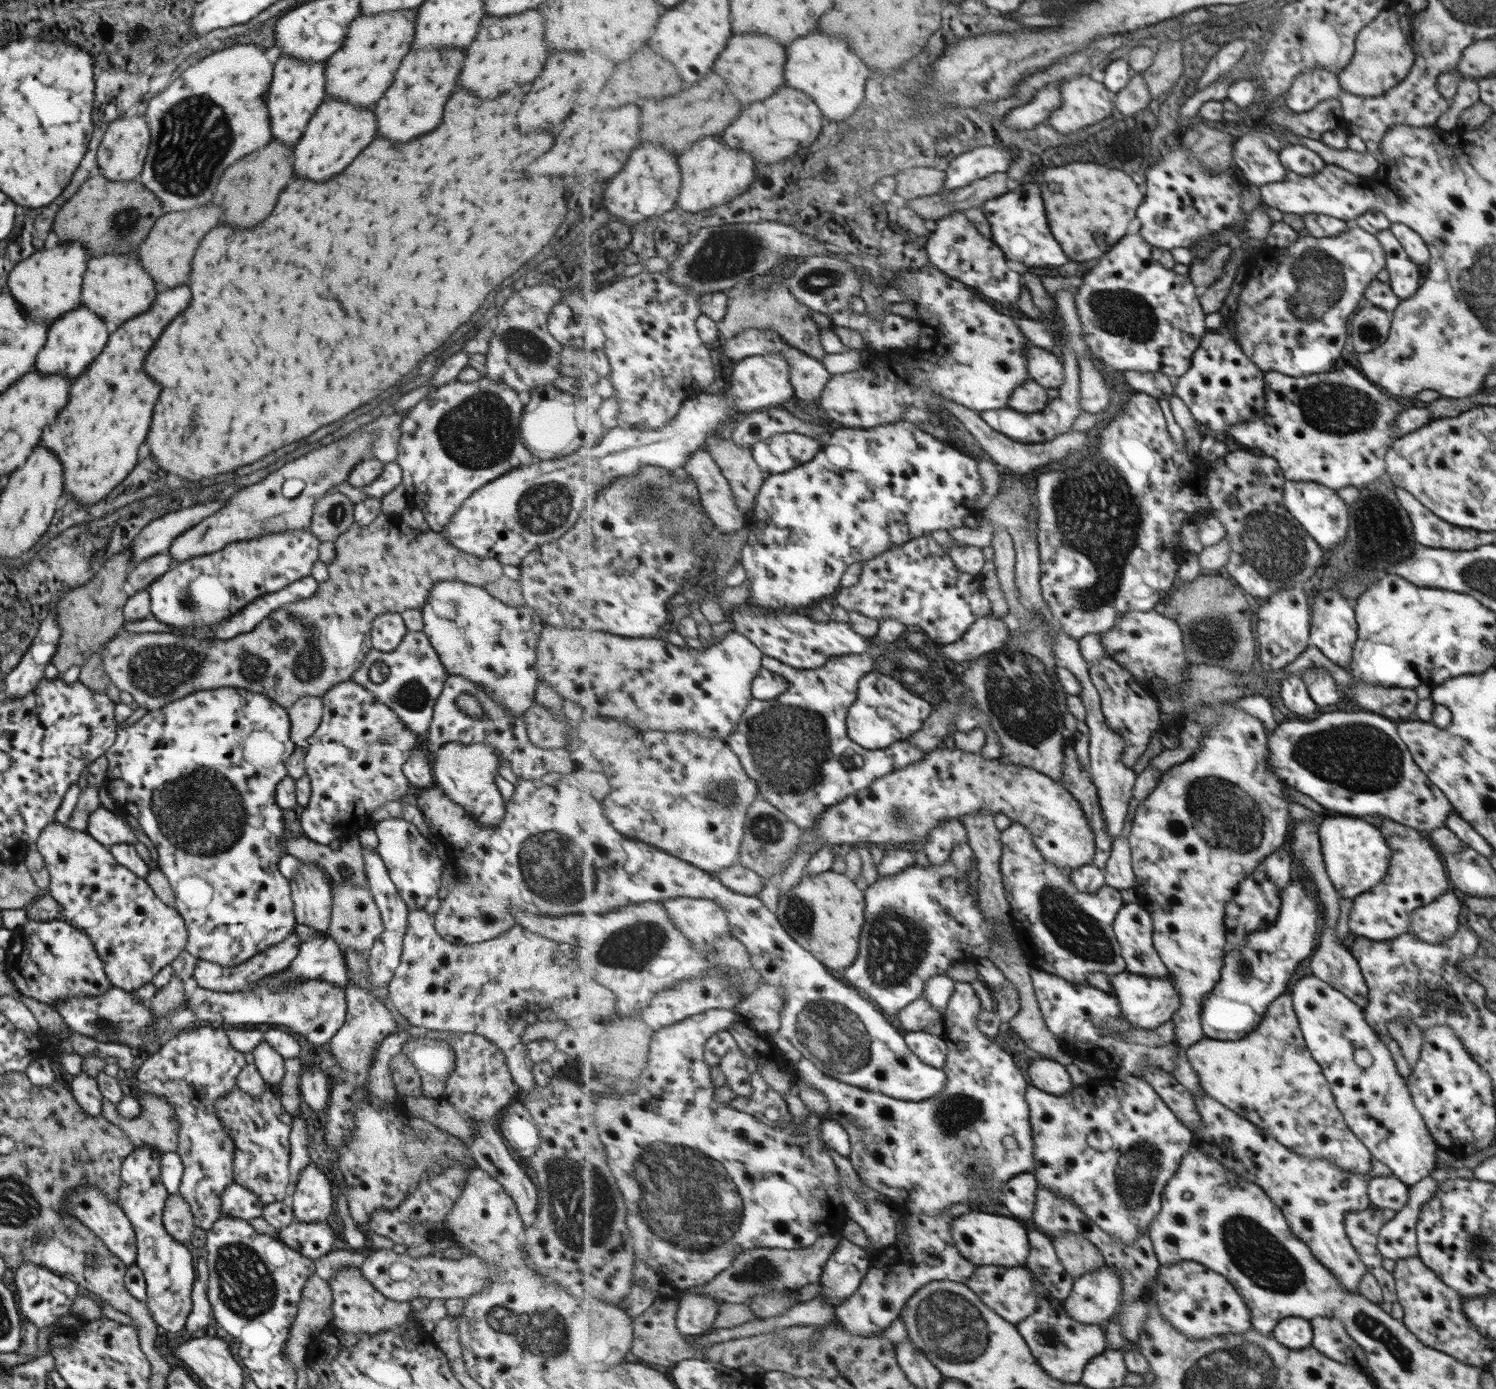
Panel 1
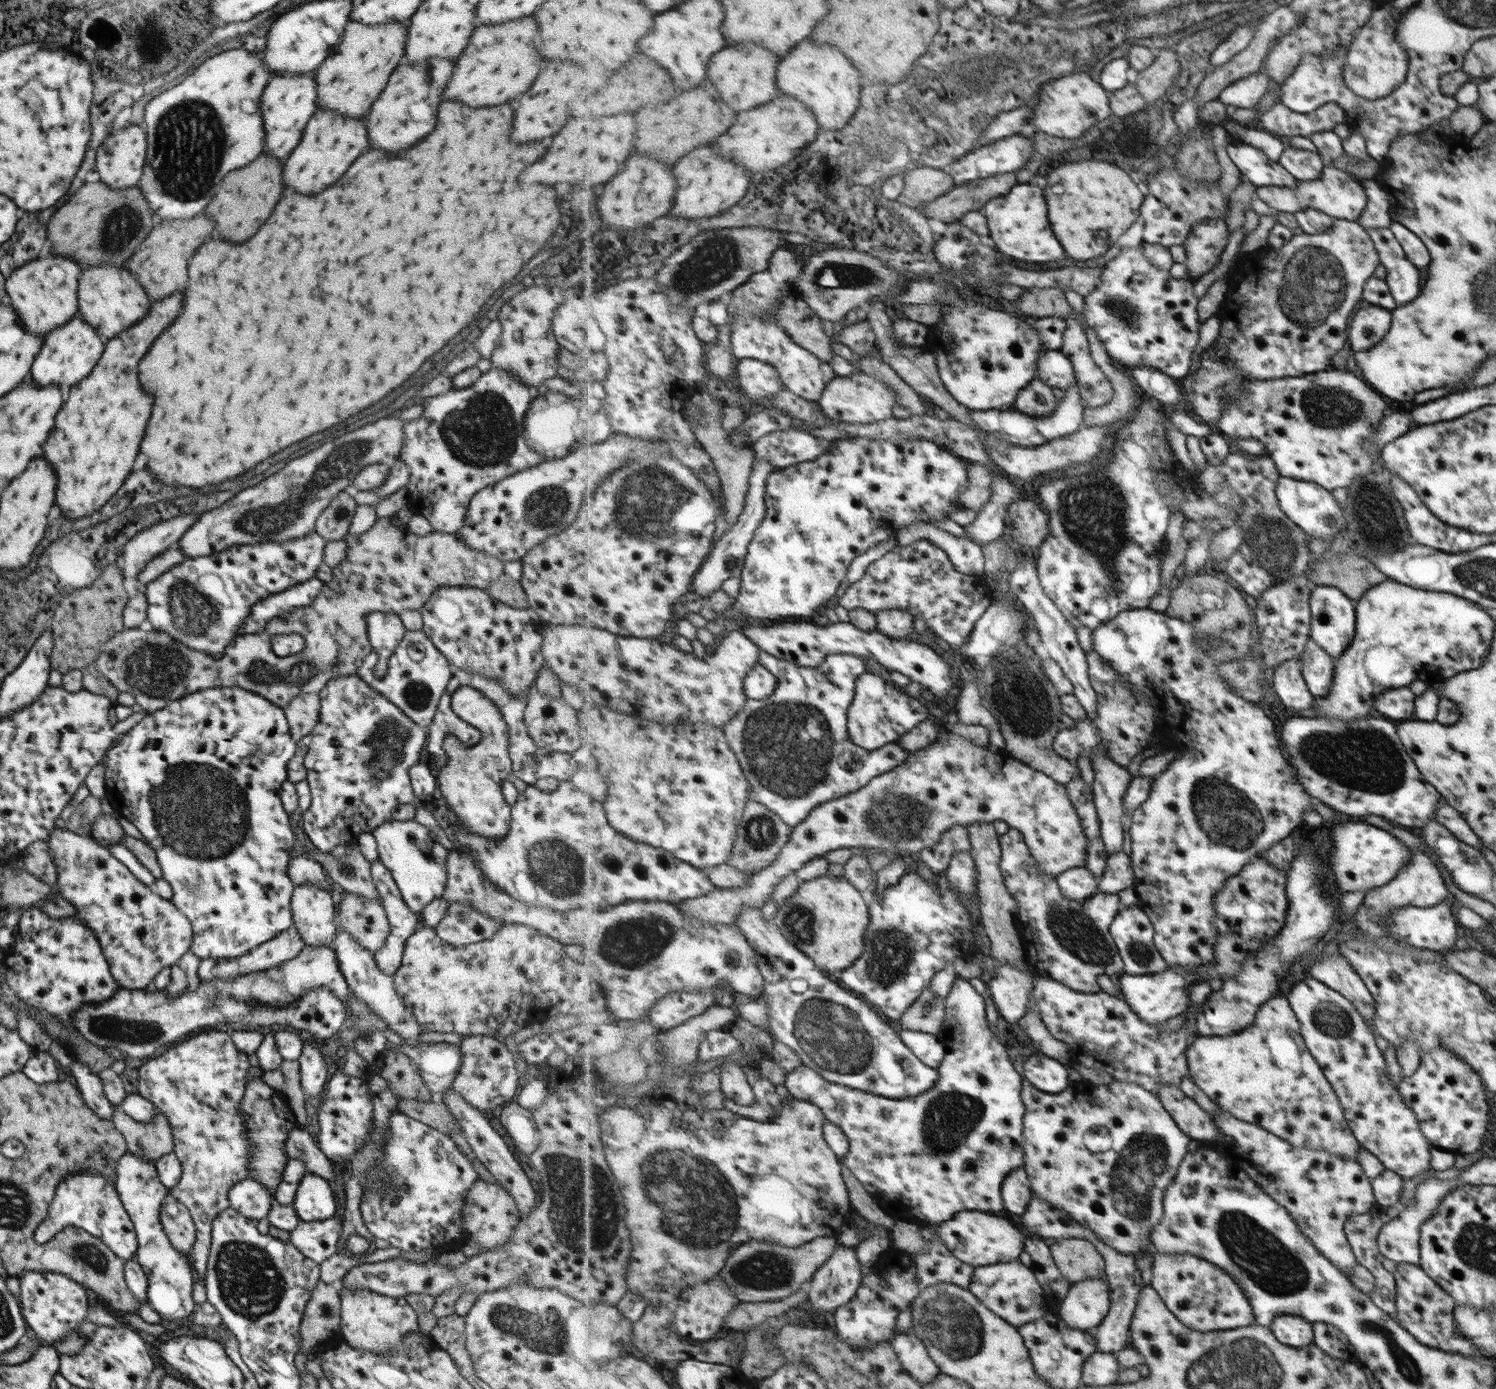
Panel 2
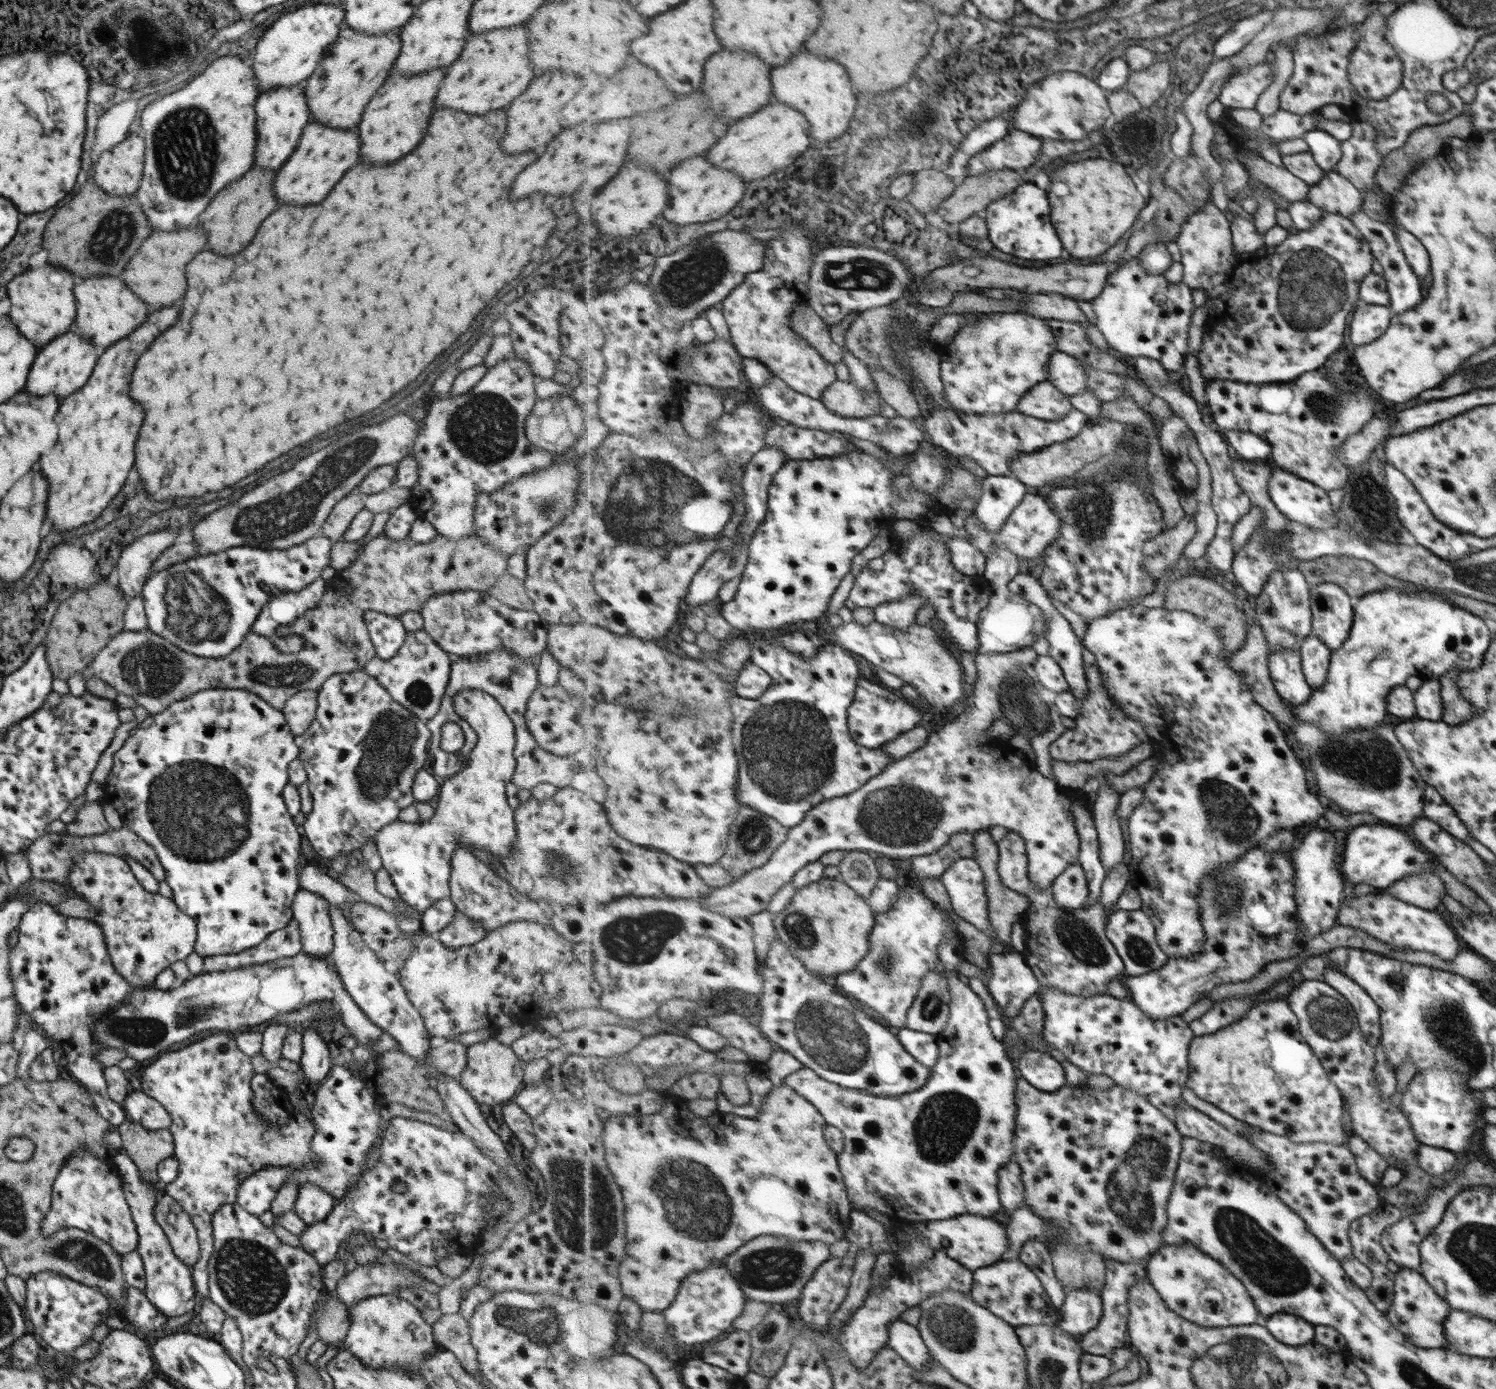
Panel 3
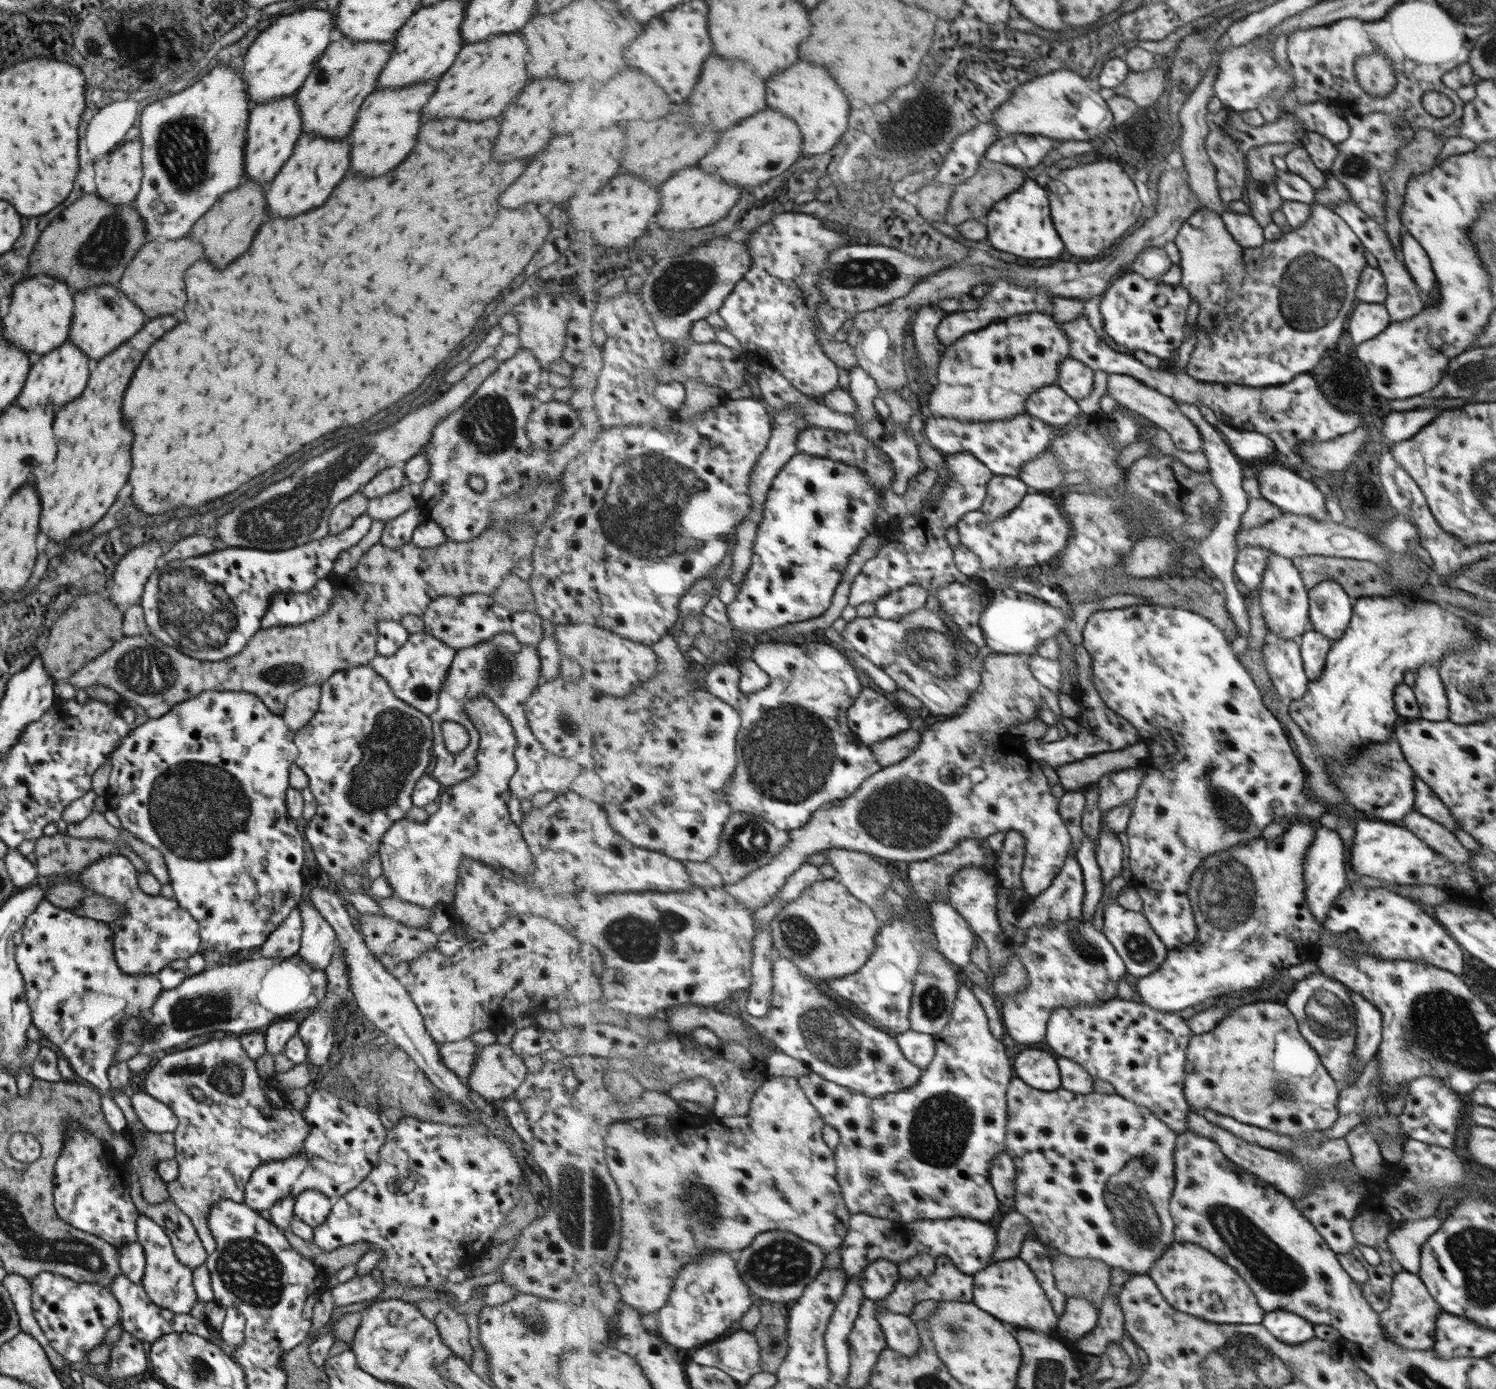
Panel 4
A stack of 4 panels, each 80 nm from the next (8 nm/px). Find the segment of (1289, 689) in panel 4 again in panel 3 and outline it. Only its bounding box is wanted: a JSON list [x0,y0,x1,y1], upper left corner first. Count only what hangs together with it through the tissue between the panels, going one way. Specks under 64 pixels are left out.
[1268,647,1312,706]

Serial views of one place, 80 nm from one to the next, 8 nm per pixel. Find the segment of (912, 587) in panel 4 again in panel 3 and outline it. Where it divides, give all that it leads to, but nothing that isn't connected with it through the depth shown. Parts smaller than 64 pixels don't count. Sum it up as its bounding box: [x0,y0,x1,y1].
[875,595,925,630]

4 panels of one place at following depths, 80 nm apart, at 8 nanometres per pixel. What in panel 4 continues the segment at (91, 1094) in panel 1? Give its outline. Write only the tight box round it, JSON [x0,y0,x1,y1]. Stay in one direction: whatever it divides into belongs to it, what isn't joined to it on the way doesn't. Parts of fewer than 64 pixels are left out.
[14,899,162,1133]

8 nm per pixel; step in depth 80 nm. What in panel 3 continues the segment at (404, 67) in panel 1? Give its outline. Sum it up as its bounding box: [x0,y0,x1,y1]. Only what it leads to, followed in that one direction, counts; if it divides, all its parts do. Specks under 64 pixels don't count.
[355,68,446,164]

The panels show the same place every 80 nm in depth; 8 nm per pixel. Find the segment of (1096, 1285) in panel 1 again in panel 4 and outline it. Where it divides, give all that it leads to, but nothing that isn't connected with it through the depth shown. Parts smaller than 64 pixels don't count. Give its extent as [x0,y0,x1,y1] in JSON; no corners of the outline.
[1057,1298,1099,1341]

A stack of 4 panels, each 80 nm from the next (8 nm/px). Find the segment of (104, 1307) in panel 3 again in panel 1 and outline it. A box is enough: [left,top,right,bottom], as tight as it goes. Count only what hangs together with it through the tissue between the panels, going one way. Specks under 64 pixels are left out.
[11,1261,79,1333]

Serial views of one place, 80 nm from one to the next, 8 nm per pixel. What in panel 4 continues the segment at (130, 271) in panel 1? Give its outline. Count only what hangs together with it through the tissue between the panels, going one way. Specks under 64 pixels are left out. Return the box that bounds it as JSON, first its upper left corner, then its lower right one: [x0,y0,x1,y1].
[67,284,145,364]

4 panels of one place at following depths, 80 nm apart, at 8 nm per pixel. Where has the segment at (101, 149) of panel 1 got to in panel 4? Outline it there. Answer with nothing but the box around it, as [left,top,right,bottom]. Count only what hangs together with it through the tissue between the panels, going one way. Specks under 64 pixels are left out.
[94,140,142,205]

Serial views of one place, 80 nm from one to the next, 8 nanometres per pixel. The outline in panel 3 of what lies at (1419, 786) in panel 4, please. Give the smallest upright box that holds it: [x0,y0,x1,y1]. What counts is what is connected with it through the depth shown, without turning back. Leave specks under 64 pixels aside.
[1423,791,1469,841]

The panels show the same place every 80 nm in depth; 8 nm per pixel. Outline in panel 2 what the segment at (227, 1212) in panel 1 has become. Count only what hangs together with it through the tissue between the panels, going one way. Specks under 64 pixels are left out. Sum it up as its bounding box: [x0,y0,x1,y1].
[227,1177,272,1221]

